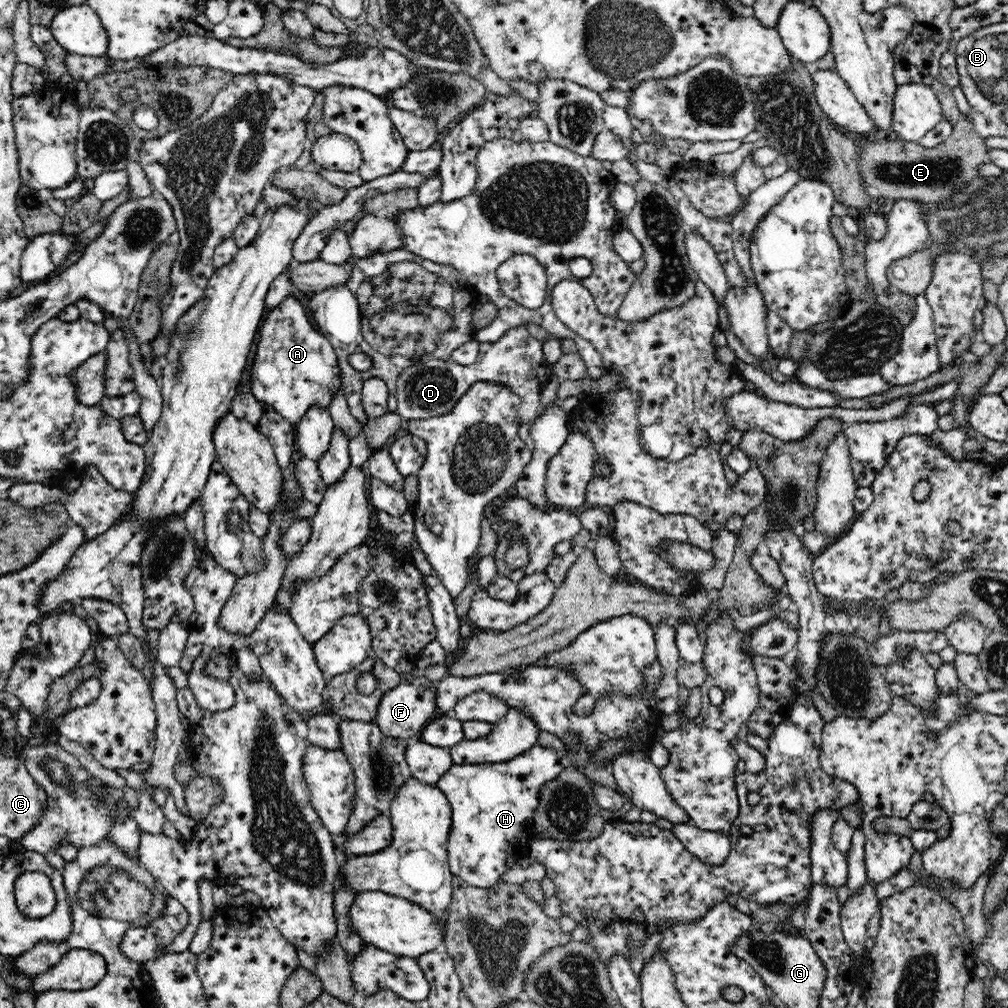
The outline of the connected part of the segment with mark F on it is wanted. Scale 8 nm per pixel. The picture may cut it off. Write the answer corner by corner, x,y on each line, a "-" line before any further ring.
426,677
415,678
409,683
401,682
382,695
374,722
384,736
407,740
411,734
420,734
425,725
431,721
430,718
434,716
436,709
435,682

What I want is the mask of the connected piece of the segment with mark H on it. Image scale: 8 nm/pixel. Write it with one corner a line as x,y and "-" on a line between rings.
538,744
506,762
452,765
436,784
452,809
447,843
452,874
470,886
490,888
502,874
528,861
540,792
569,765
564,753

